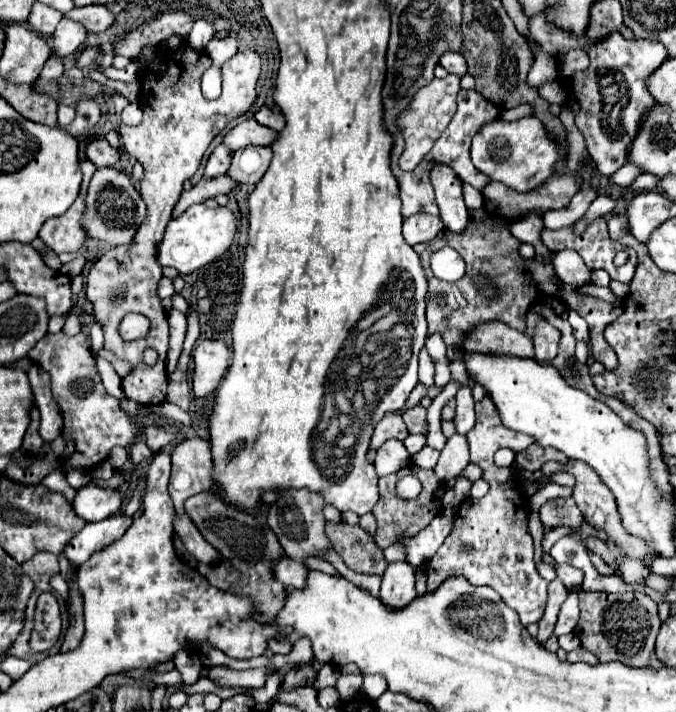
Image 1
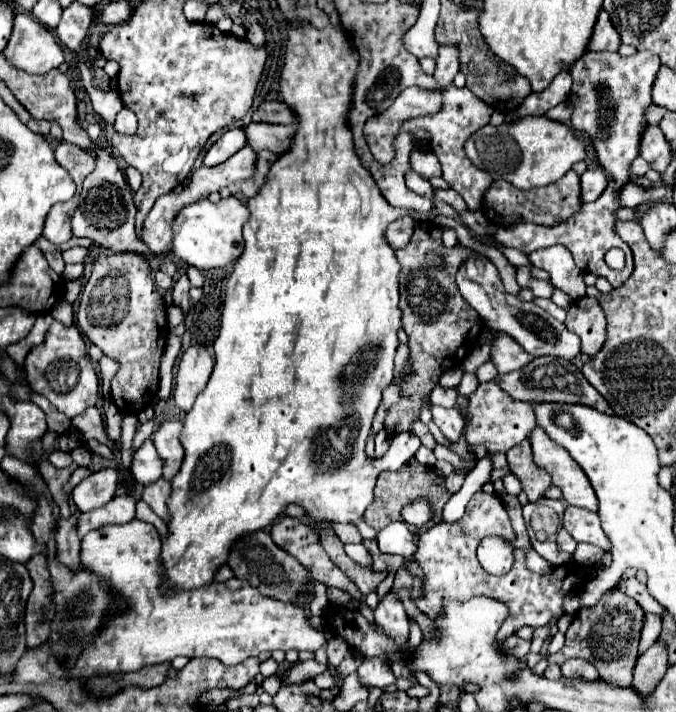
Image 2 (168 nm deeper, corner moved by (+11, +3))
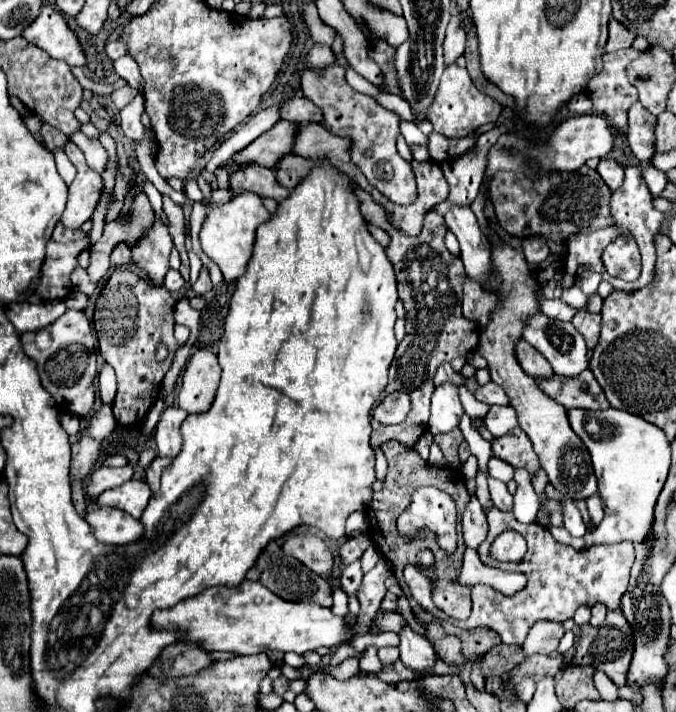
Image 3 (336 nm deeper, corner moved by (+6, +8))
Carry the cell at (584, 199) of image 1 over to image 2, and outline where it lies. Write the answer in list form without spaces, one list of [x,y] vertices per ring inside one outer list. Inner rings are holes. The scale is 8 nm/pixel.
[[[597,168],[597,170],[587,170],[583,176],[581,176],[581,186],[583,186],[583,200],[585,202],[593,202],[593,200],[597,200],[601,194],[603,194],[603,190],[607,188],[607,184],[609,184],[609,178],[607,178],[607,174],[601,170],[601,168]]]

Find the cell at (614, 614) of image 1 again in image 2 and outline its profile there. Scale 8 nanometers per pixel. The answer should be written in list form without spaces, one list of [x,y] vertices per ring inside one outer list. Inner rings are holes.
[[[609,590],[609,592],[605,592],[605,596],[601,598],[601,602],[597,606],[579,610],[575,614],[575,620],[565,634],[567,640],[565,640],[563,650],[557,654],[551,654],[547,660],[549,660],[549,664],[561,666],[563,662],[567,662],[571,658],[583,658],[597,668],[601,680],[605,680],[607,684],[631,686],[633,668],[637,662],[639,636],[641,636],[641,628],[643,628],[641,618],[643,618],[643,610],[631,596],[617,592],[617,590]]]

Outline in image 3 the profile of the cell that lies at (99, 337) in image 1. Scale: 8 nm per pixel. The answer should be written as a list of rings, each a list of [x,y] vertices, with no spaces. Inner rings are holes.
[[[104,363],[100,373],[98,373],[98,393],[100,393],[104,403],[110,405],[114,401],[114,395],[116,395],[116,373],[108,363]]]

